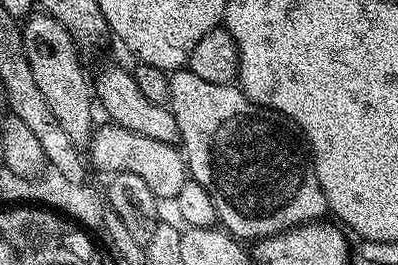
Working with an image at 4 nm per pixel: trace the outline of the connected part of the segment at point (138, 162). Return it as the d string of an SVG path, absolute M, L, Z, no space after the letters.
M108 122L107 127L101 126L94 132L91 138L89 155L91 159L106 173L118 173L128 171L133 177L141 177L149 189L153 189L155 198L160 201L173 201L177 193L181 193L181 185L189 177L187 160L183 158L183 152L174 143L157 141L154 137L145 137L136 131L130 131L124 127L118 127L116 123Z

